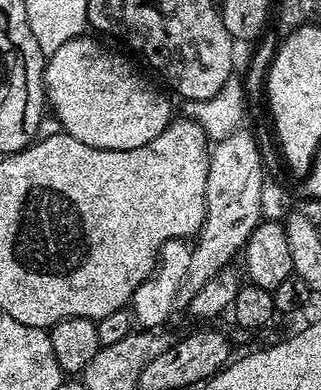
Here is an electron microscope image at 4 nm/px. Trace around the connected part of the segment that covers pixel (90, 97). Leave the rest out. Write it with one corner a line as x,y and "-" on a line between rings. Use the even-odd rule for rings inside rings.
91,35
75,36
70,42
66,42
66,46
60,46
58,50
52,52
46,60
44,66
44,94
46,104
49,109
56,111
56,116
60,119
59,127
67,132
69,136
78,138
78,142
86,142
86,146
94,146
102,150
134,150
138,146
146,146
146,142
150,142
154,138
158,138
158,134
162,134
162,130
166,130
166,126
171,124
174,119
172,113
172,104
155,88
154,85
148,84
148,80
144,76
136,73
136,68
128,60
123,60
120,56
115,56
108,48
103,48
96,40
91,40

